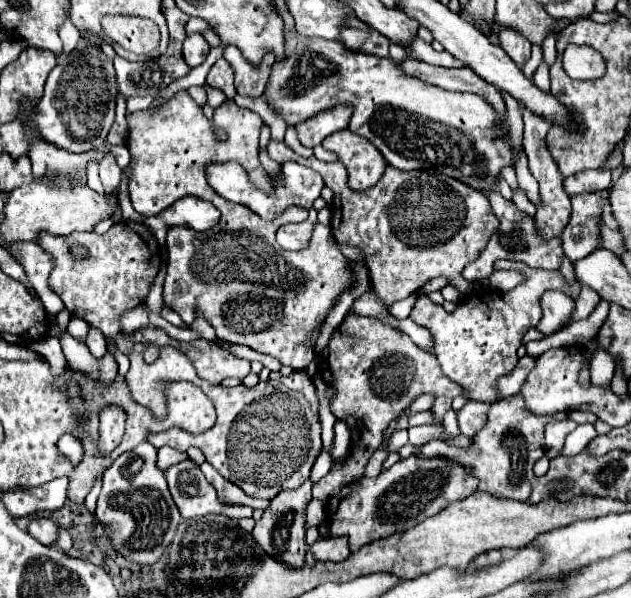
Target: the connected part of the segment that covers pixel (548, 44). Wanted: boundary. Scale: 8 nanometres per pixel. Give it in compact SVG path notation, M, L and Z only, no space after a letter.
M550 34L544 42L542 42L542 52L544 52L544 62L548 64L548 66L552 66L554 64L554 60L556 60L556 48L554 48L554 42L557 41L558 34Z

